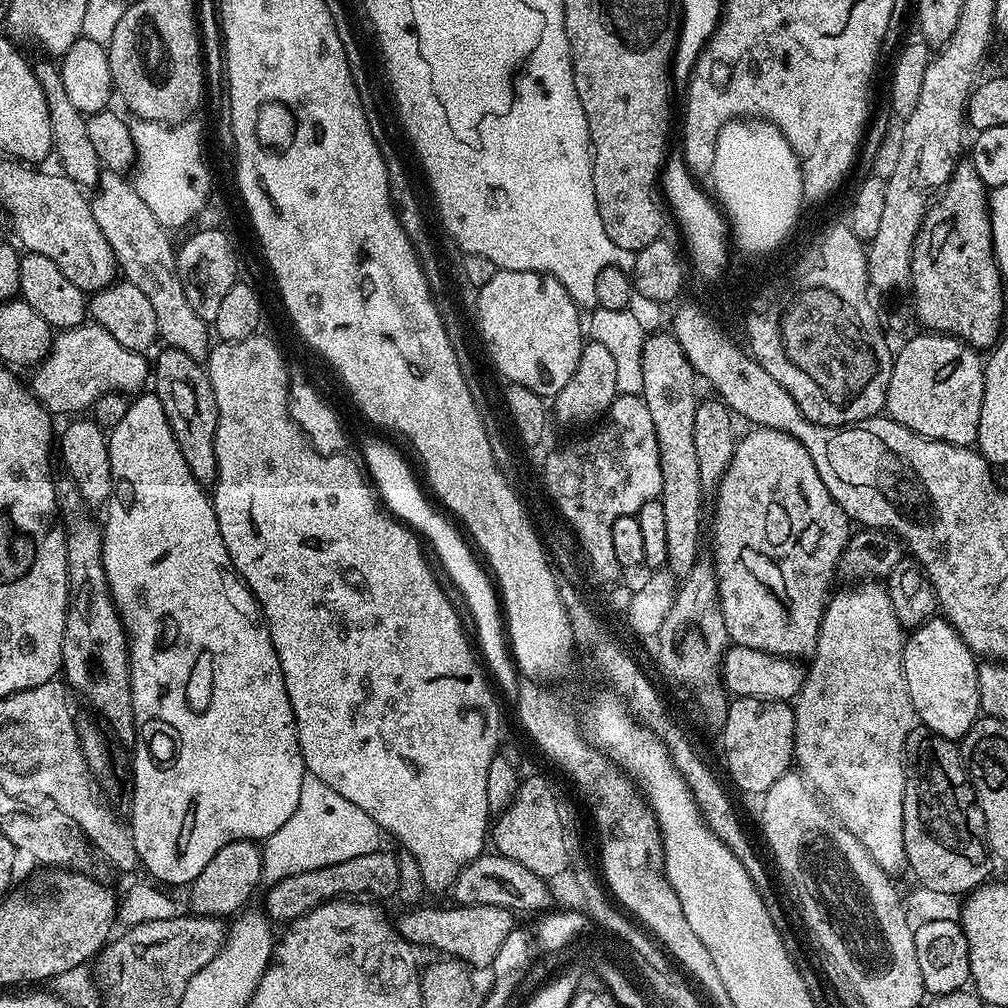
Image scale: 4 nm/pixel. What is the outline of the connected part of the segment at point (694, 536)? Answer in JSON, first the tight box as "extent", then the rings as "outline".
{"extent":[641,333,706,578],"outline":[[[673,333],[647,335],[642,350],[641,396],[653,419],[662,466],[659,500],[666,514],[667,571],[677,578],[690,574],[700,553],[700,506],[706,490],[698,478],[698,453],[694,445],[694,414],[699,404],[698,383],[692,364]]]}

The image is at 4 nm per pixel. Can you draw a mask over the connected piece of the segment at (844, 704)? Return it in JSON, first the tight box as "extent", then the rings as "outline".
{"extent":[794,582,917,874],"outline":[[[856,582],[851,586],[844,586],[840,593],[833,595],[827,601],[824,617],[820,623],[820,633],[816,650],[810,657],[807,665],[804,684],[800,692],[794,698],[794,711],[796,714],[796,750],[794,760],[802,769],[802,775],[809,785],[830,805],[830,811],[841,824],[870,850],[870,858],[882,866],[882,870],[889,874],[907,865],[906,850],[904,849],[904,743],[910,734],[910,730],[917,723],[916,711],[910,702],[908,683],[902,670],[902,654],[904,653],[905,629],[901,628],[898,618],[894,614],[894,606],[890,606],[890,594],[887,587],[880,582]]]}

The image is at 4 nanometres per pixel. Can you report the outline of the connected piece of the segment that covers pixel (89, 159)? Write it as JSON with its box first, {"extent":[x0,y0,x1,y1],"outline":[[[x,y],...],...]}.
{"extent":[34,58,102,190],"outline":[[[40,58],[44,60],[35,61],[34,71],[38,82],[42,86],[42,94],[46,96],[46,106],[50,112],[50,134],[52,135],[52,147],[54,149],[55,159],[60,159],[58,165],[59,171],[63,175],[72,179],[81,190],[95,189],[96,185],[100,183],[100,174],[102,165],[98,158],[98,150],[94,150],[94,142],[90,142],[90,134],[86,131],[88,121],[85,113],[78,110],[78,106],[74,106],[74,102],[70,102],[70,98],[66,95],[66,86],[62,84],[60,77],[60,69],[51,59]]]}

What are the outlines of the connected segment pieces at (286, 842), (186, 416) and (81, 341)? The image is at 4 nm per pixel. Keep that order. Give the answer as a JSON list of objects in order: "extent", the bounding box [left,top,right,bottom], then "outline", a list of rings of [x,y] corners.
[{"extent":[263,774,381,885],"outline":[[[305,774],[294,814],[290,814],[290,818],[263,841],[263,879],[273,885],[282,878],[290,878],[306,870],[318,870],[322,866],[334,866],[338,862],[370,854],[381,847],[380,836],[381,828],[370,814],[366,814],[366,810],[358,810],[354,802],[342,798],[342,794],[326,786],[326,782]]]},{"extent":[154,346,216,485],"outline":[[[164,346],[161,349],[156,356],[154,395],[166,410],[168,424],[182,450],[182,458],[186,458],[186,466],[190,466],[190,474],[194,474],[198,483],[211,485],[216,479],[216,455],[212,441],[216,436],[216,399],[212,383],[201,361],[177,348]]]},{"extent":[30,322,142,414],"outline":[[[85,322],[77,328],[66,328],[55,333],[48,355],[35,365],[31,373],[33,376],[32,384],[30,380],[30,391],[39,400],[41,406],[48,409],[49,413],[76,412],[72,414],[80,414],[83,413],[80,412],[83,408],[91,409],[95,401],[105,393],[139,393],[141,391],[140,360],[142,360],[141,353],[126,350],[126,346],[122,346],[122,342],[118,342],[118,338],[114,338],[114,334],[110,334],[101,324]]]}]

